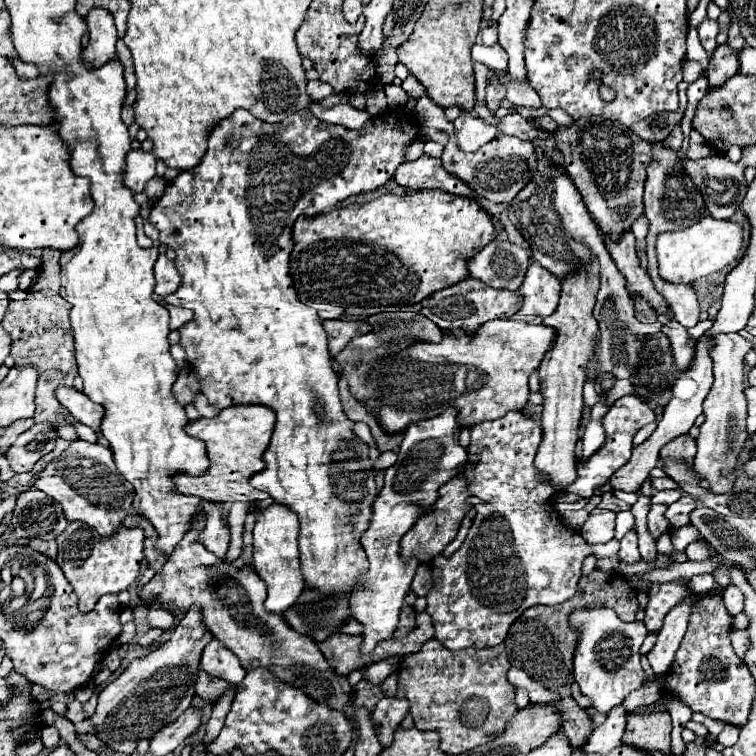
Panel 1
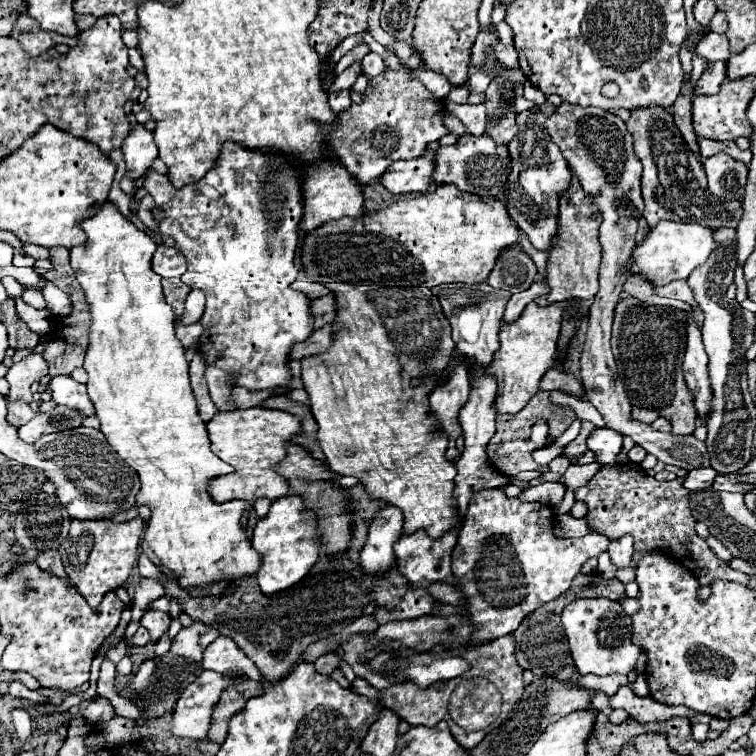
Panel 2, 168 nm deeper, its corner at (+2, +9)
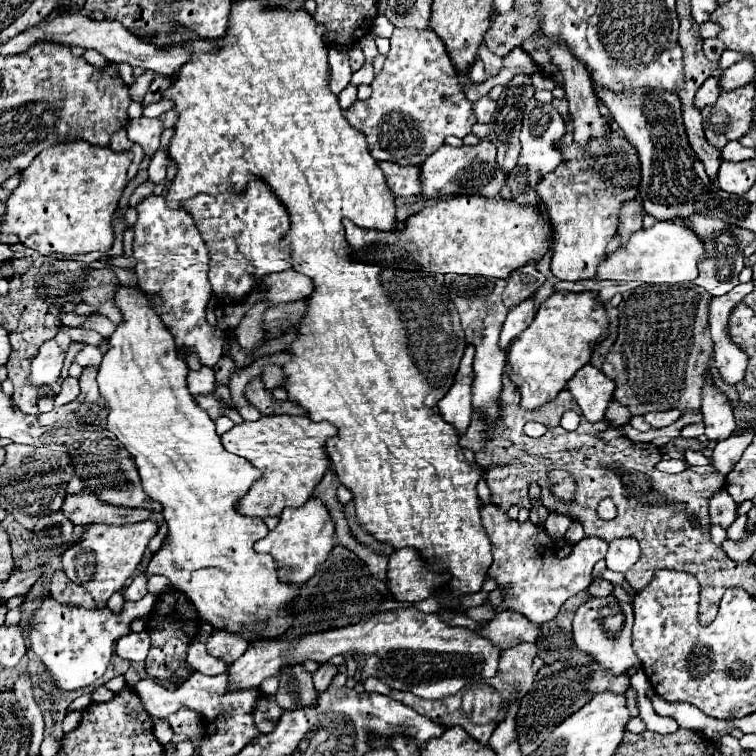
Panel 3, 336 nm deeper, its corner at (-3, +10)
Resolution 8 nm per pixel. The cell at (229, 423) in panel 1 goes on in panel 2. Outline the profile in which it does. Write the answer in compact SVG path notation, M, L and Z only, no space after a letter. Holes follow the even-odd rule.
M254 406L248 410L234 410L224 412L212 418L208 424L212 452L222 458L224 462L236 468L234 474L214 478L208 484L210 496L214 502L228 502L228 500L248 500L254 502L258 498L276 500L288 494L288 480L280 478L272 468L286 458L288 442L302 434L302 420L282 410L270 410L262 406Z

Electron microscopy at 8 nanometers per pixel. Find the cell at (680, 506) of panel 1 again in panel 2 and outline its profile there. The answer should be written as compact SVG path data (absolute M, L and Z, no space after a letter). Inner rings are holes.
M710 466L708 468L694 468L688 472L684 480L684 488L688 490L708 490L714 484L718 472L714 472Z

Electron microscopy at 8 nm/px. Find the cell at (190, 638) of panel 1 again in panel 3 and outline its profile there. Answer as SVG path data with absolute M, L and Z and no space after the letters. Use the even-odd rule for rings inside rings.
M213 631L207 641L205 641L207 651L213 657L221 657L229 663L233 663L233 659L241 657L241 653L245 653L245 649L249 647L249 643L237 635L237 633L229 633L229 631Z

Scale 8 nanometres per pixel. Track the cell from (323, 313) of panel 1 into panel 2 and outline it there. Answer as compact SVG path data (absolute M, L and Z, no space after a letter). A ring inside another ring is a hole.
M296 280L296 282L292 284L292 288L304 292L310 300L314 300L314 298L318 298L318 296L325 296L330 293L329 289L323 284L318 282L308 282L308 280Z

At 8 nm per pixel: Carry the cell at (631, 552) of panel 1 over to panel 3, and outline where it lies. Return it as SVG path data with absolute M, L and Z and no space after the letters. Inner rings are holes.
M629 537L629 539L615 539L609 543L609 551L607 551L607 569L611 571L619 571L619 573L627 573L627 569L631 569L635 565L639 557L639 543L637 539Z

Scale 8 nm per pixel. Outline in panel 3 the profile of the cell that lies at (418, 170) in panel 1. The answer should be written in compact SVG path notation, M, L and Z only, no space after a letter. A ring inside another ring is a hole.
M379 163L383 169L385 181L393 195L399 197L411 197L421 195L421 169L415 165L401 167L397 163Z

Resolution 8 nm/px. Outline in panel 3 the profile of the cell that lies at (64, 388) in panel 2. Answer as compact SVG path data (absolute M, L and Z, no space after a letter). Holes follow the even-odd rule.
M65 377L63 383L61 383L61 391L59 391L59 395L55 397L55 405L61 407L61 405L73 401L77 395L79 395L79 379L75 379L75 377Z

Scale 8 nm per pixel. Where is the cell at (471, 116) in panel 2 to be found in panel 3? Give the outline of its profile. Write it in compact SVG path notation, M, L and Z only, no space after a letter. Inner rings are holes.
M481 97L475 105L473 105L473 113L475 113L475 119L479 123L489 123L491 115L495 111L495 101L487 99L487 97Z

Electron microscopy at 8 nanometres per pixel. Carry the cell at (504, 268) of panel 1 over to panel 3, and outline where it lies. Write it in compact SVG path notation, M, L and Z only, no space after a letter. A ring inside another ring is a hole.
M527 263L527 265L519 267L517 271L513 271L509 275L507 285L505 285L505 291L503 291L505 307L507 309L513 309L525 297L535 295L535 291L541 287L543 281L545 281L545 277L535 269L533 263Z

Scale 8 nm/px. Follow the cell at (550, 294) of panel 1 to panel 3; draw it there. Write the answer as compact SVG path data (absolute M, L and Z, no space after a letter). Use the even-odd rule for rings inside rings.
M527 297L525 301L521 301L519 305L515 305L509 313L507 313L507 321L503 325L503 331L501 331L501 347L507 349L509 343L523 331L529 327L529 323L533 321L533 315L535 315L535 301L533 297Z

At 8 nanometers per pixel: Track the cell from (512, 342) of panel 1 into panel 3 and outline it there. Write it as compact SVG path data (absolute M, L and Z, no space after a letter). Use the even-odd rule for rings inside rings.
M591 291L553 293L535 313L533 323L511 341L505 373L521 391L521 409L537 409L557 397L565 383L589 363L595 345L607 333L607 315Z

